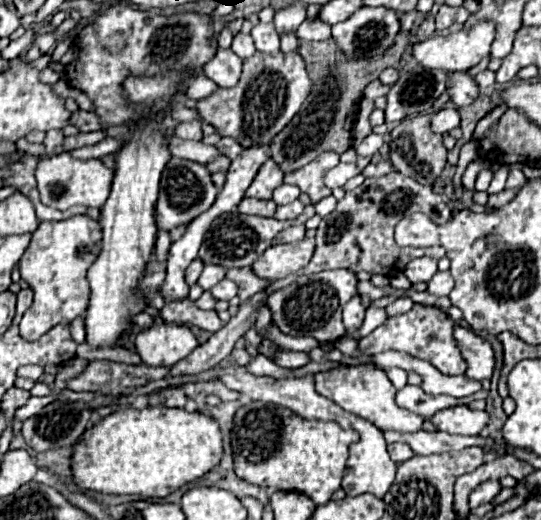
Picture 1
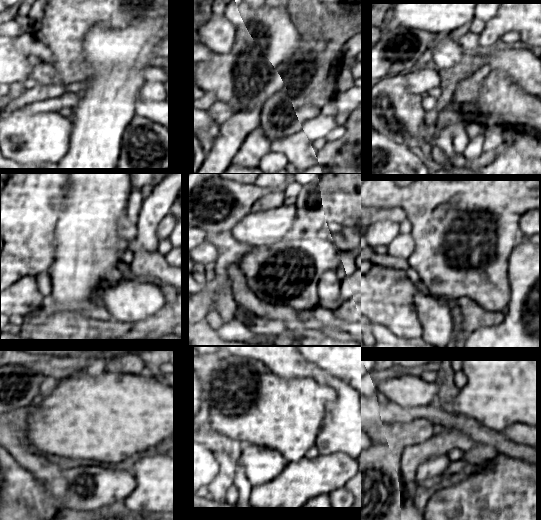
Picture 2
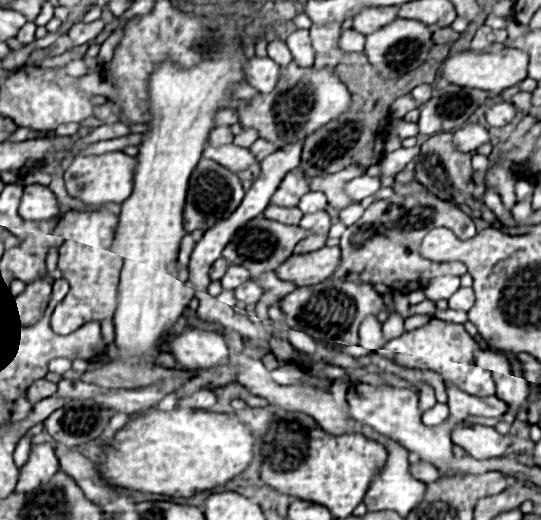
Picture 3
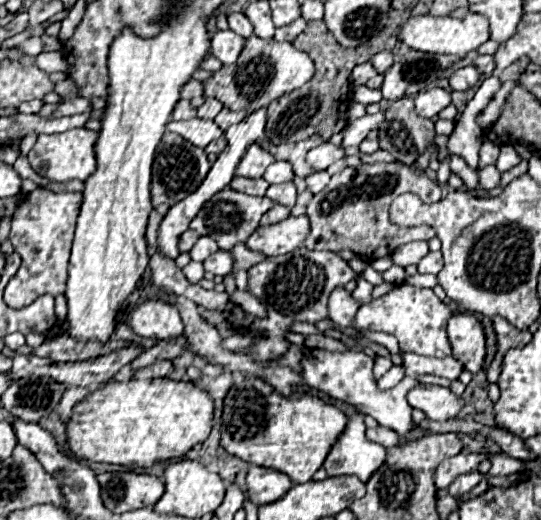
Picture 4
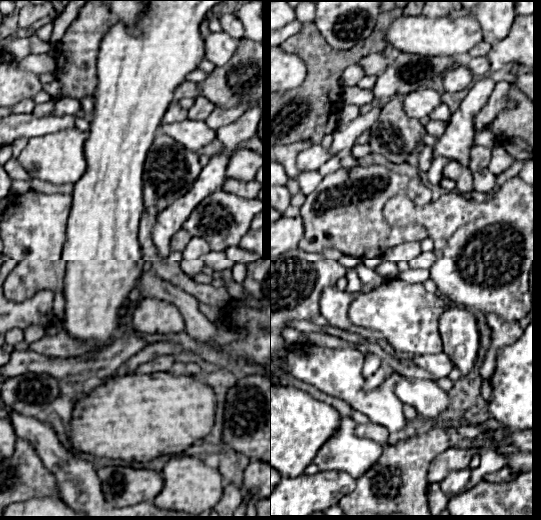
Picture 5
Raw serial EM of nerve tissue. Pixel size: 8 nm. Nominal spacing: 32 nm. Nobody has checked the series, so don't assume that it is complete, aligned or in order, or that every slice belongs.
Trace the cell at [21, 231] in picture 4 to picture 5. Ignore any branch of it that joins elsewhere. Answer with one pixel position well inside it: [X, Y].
[33, 232]

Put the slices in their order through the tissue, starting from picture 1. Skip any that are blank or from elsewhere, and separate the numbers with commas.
1, 2, 3, 4, 5

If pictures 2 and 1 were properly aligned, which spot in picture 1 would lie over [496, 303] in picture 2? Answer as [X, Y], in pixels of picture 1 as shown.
[539, 335]

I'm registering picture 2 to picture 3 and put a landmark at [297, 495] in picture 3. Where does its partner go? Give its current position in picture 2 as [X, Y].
[249, 440]

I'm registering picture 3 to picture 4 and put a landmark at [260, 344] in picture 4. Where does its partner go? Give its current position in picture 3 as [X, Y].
[305, 378]

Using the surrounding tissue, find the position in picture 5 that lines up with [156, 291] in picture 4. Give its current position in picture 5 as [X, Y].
[155, 286]

